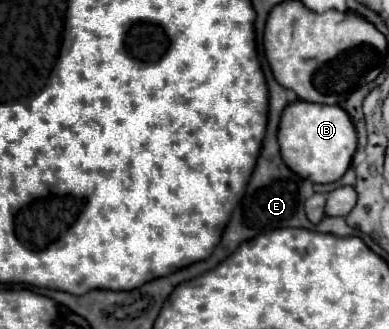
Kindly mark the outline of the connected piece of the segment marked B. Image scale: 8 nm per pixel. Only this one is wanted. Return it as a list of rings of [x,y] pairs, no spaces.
[[[298,100],[284,108],[278,128],[278,144],[280,156],[292,172],[318,184],[330,184],[340,180],[350,168],[358,138],[356,128],[344,108]]]

